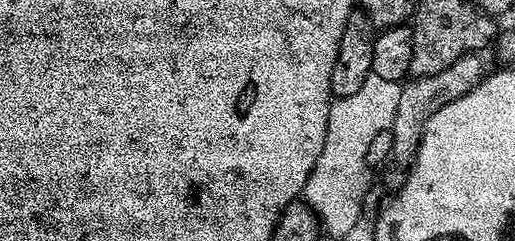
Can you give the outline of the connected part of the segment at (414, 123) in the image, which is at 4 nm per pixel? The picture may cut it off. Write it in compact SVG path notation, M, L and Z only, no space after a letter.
M478 53L461 55L456 61L452 61L452 65L448 65L448 69L443 69L440 73L432 73L428 77L411 78L403 86L400 102L396 108L396 117L389 130L392 137L390 154L393 162L409 164L418 151L422 134L432 113L436 113L440 109L444 109L444 105L456 101L456 97L464 97L464 93L468 93L476 84L482 82L484 78L482 57Z

